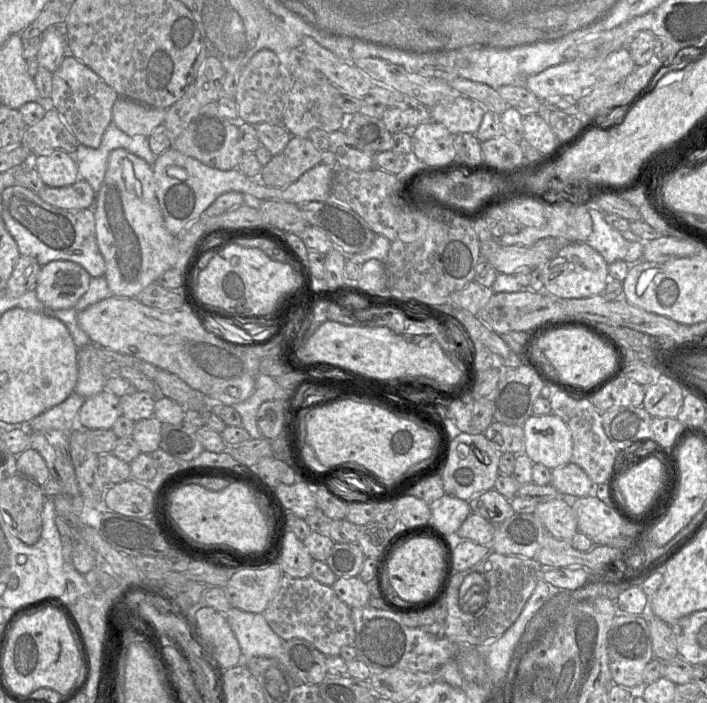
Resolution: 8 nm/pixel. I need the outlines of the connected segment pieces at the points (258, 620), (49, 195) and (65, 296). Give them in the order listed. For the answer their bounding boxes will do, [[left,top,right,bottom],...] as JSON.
[[225,607,283,661],[37,179,95,210],[34,260,91,310]]

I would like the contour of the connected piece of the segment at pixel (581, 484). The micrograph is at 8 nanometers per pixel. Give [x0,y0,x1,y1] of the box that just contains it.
[551,462,594,499]

